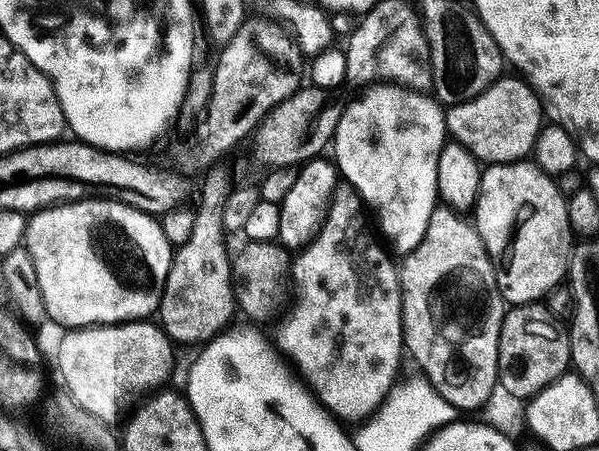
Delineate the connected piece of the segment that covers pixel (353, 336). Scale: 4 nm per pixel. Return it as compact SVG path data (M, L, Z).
M343 181L336 186L335 192L331 194L331 207L327 210L327 219L323 223L322 229L318 231L314 239L302 248L294 256L291 276L294 284L297 283L299 297L295 303L295 309L291 313L291 319L287 319L279 327L279 339L277 347L280 352L293 364L294 370L301 376L302 382L306 384L312 395L340 421L347 419L364 420L378 410L380 404L392 387L397 382L395 374L399 371L399 362L405 359L405 348L403 345L403 306L401 305L401 289L399 288L399 269L396 260L391 260L387 256L388 248L375 240L376 232L367 228L367 215L363 198L356 193L355 188L350 183Z

